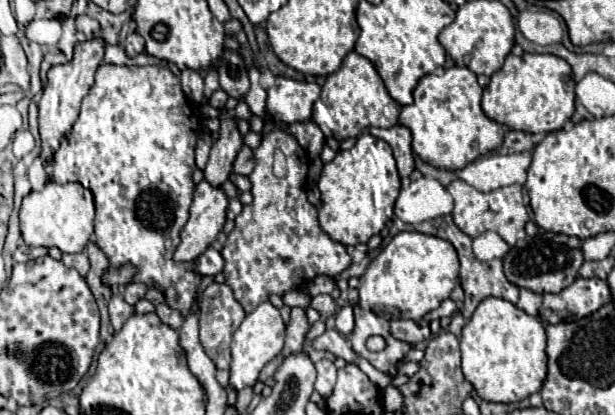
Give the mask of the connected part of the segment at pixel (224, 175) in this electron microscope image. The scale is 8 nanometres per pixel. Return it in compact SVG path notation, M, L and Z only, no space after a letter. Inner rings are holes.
M221 109L219 121L221 121L219 139L211 149L209 163L203 171L205 179L211 185L223 185L229 179L233 171L233 161L243 147L243 135L237 129L237 117L231 115L227 109Z

